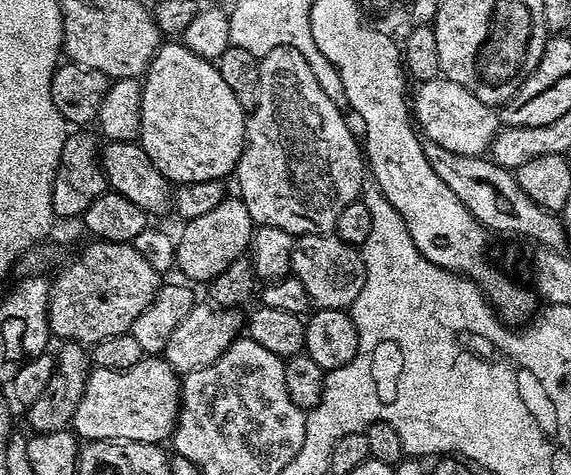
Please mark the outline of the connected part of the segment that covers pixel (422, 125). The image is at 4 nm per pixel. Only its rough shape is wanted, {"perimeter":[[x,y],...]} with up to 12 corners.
{"perimeter":[[444,76],[420,83],[420,133],[471,157],[492,147],[494,107]]}

